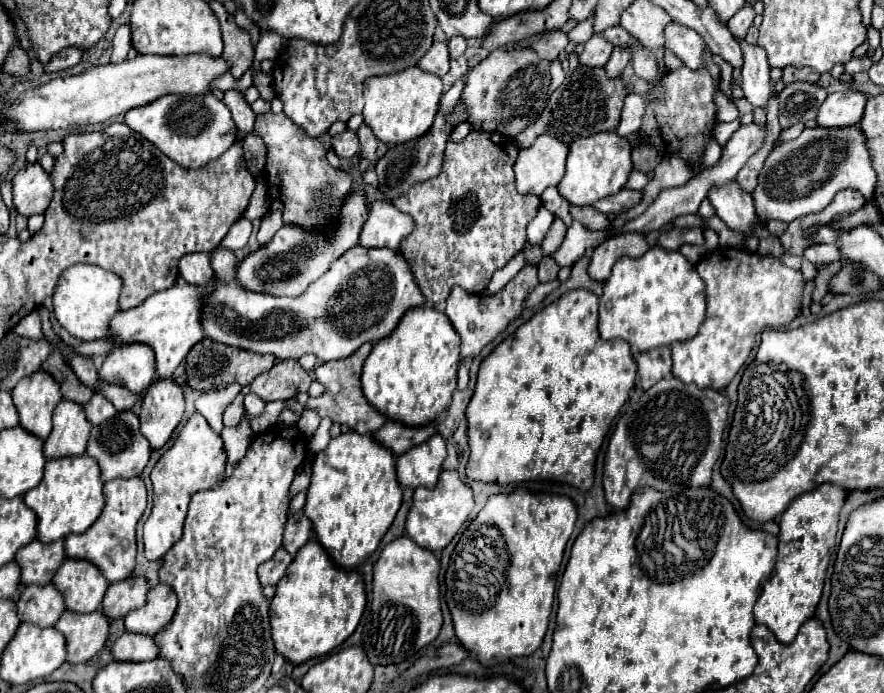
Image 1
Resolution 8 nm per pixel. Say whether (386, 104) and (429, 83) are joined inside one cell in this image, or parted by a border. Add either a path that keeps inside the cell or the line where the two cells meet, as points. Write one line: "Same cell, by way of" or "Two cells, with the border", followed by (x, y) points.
Same cell, by way of (409, 96)

